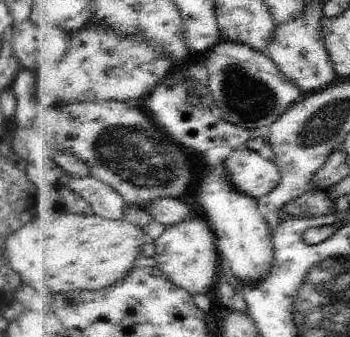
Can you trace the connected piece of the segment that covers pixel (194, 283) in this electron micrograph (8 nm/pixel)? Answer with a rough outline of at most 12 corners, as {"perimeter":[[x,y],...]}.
{"perimeter":[[200,217],[168,227],[154,259],[177,287],[209,295],[224,267]]}

